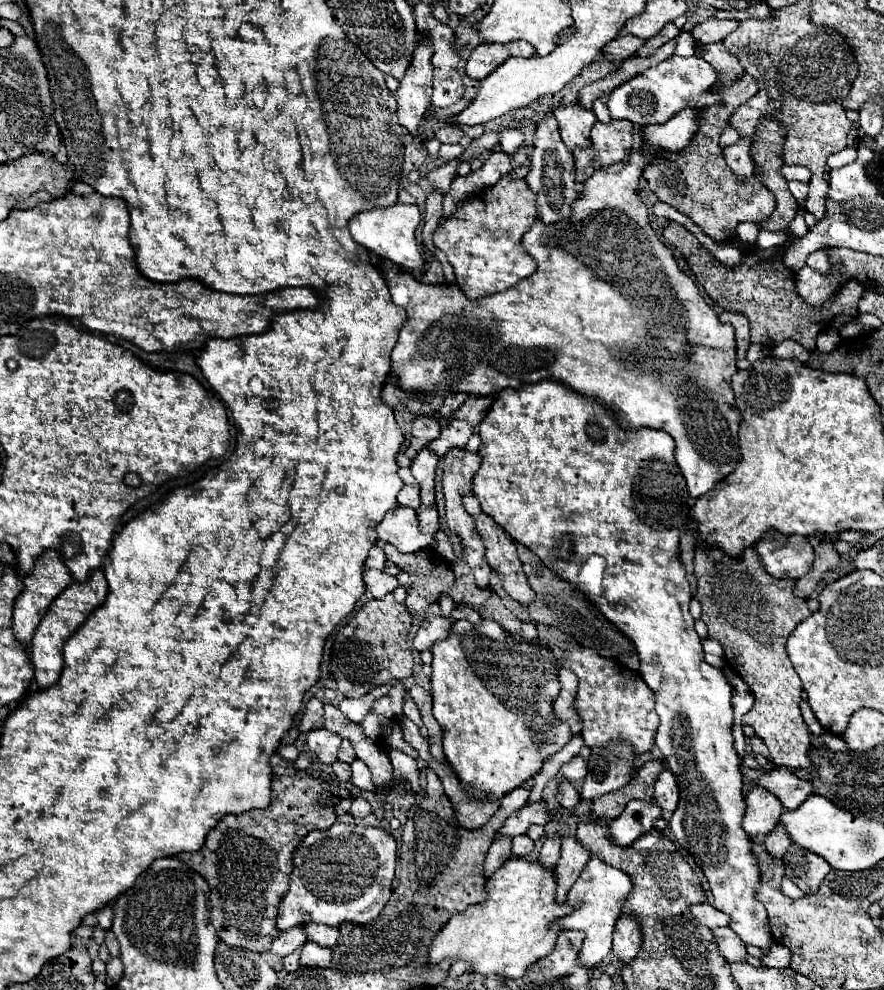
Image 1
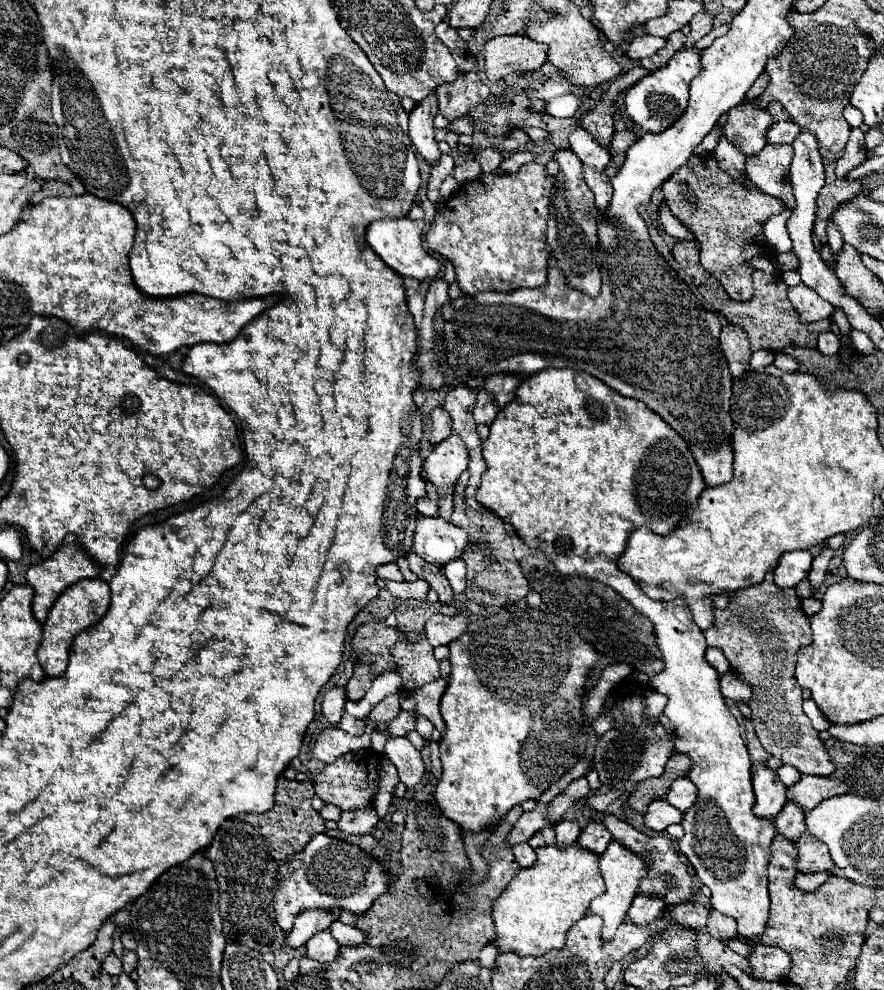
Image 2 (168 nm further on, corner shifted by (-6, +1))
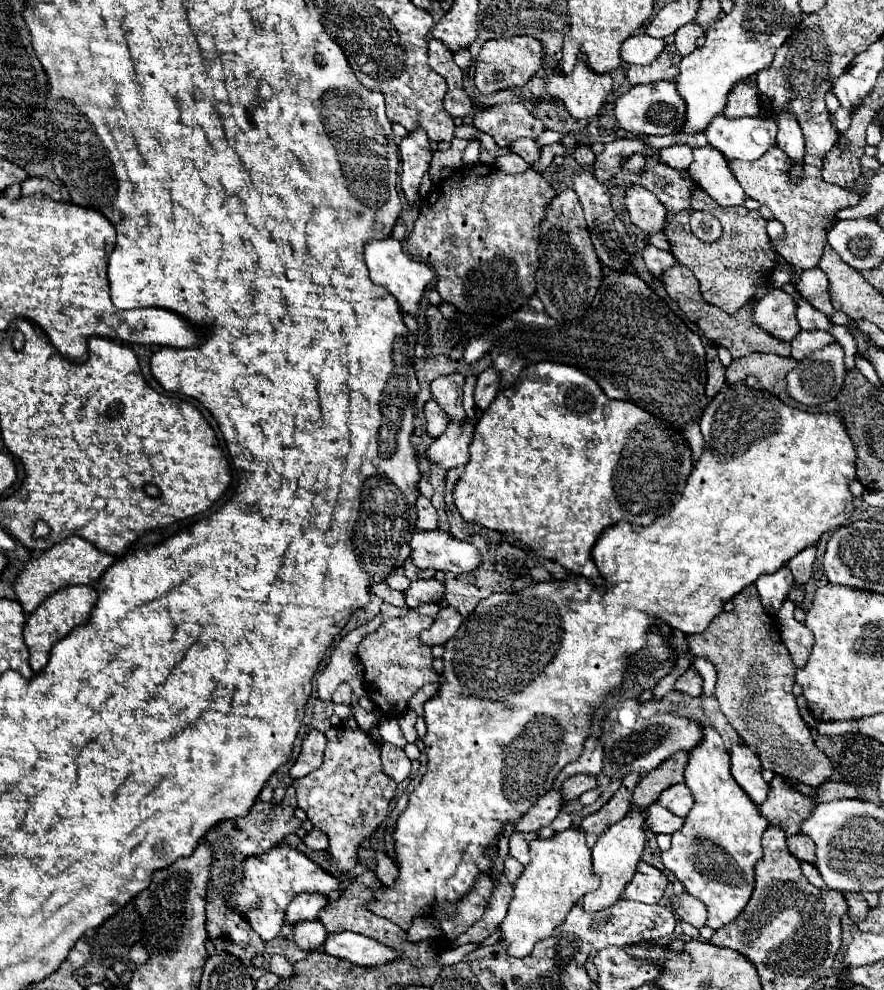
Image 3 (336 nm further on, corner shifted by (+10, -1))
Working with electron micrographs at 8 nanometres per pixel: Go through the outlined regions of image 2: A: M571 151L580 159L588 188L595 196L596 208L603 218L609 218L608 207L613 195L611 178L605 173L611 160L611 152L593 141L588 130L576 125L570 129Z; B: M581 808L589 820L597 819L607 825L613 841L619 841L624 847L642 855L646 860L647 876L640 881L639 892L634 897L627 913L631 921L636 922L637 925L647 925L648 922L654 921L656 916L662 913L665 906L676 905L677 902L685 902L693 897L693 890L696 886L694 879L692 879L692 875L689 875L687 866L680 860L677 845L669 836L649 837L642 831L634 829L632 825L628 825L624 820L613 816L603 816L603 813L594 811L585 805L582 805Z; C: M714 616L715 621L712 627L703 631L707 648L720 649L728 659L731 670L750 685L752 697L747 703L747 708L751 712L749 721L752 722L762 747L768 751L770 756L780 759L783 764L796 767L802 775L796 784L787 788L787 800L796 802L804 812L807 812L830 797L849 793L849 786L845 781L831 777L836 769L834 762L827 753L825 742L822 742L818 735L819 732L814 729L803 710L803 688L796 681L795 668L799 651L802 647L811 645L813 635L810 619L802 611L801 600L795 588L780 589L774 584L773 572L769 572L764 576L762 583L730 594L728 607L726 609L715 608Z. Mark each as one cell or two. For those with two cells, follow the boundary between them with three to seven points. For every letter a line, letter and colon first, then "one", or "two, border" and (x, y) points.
A: one
B: two, border (639, 892), (657, 893), (666, 905)
C: two, border (802, 775), (816, 775), (830, 776)

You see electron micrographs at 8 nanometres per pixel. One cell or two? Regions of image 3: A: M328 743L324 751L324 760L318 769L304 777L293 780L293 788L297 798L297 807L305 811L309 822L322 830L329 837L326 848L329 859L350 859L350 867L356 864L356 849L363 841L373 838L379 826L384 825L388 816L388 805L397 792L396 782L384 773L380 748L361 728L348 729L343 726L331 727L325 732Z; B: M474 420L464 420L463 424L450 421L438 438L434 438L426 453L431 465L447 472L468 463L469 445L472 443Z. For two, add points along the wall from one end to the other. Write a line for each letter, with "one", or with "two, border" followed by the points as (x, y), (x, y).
A: one
B: one

